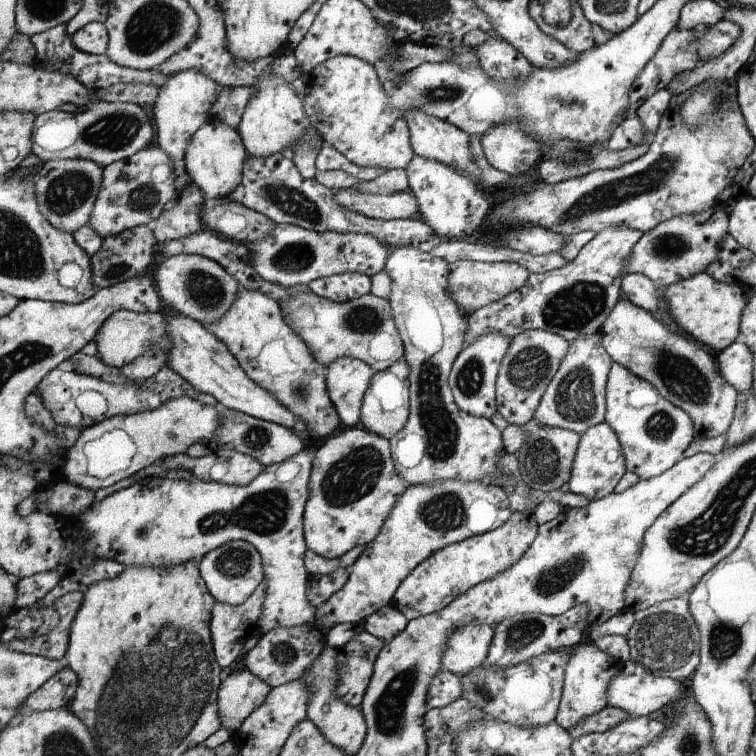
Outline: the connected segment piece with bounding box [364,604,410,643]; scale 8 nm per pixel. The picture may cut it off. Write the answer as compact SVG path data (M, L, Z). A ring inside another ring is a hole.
M389 604L385 608L381 608L379 612L369 616L364 623L366 624L366 630L373 636L390 643L407 628L409 621L399 609L393 604Z

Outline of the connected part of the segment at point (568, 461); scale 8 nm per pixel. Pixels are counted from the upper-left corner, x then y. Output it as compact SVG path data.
M535 419L520 428L527 434L525 444L518 452L523 482L532 489L545 490L545 492L566 487L572 479L573 461L580 451L582 435L564 428L541 426Z

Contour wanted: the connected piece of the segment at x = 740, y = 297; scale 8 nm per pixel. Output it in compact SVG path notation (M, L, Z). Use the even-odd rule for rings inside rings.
M700 272L673 284L671 294L669 288L661 289L661 293L665 298L671 296L671 300L667 300L671 316L681 328L681 332L693 336L693 340L700 340L711 349L721 351L739 339L740 316L747 302L746 291L742 291L737 286L727 286L717 282L709 274Z

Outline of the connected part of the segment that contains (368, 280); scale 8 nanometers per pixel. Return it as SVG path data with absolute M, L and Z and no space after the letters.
M346 272L312 280L308 284L317 296L338 303L352 301L372 293L372 277L363 273Z

